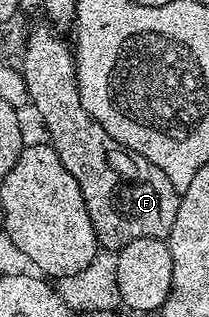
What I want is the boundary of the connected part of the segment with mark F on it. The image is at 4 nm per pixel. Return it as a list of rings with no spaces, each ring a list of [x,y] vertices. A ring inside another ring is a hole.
[[[39,23],[32,29],[32,34],[24,41],[24,58],[18,61],[26,79],[26,91],[31,108],[36,108],[44,129],[48,132],[47,140],[52,150],[62,159],[62,167],[74,175],[78,187],[82,191],[82,199],[86,203],[86,211],[90,215],[90,223],[96,232],[96,243],[101,250],[119,251],[126,243],[134,243],[134,239],[150,239],[151,237],[167,238],[168,232],[174,227],[174,219],[178,215],[180,194],[174,183],[166,179],[162,167],[154,167],[150,159],[137,153],[129,153],[123,149],[110,134],[104,130],[82,107],[82,99],[78,91],[76,78],[76,59],[74,49],[54,32],[53,26]]]

